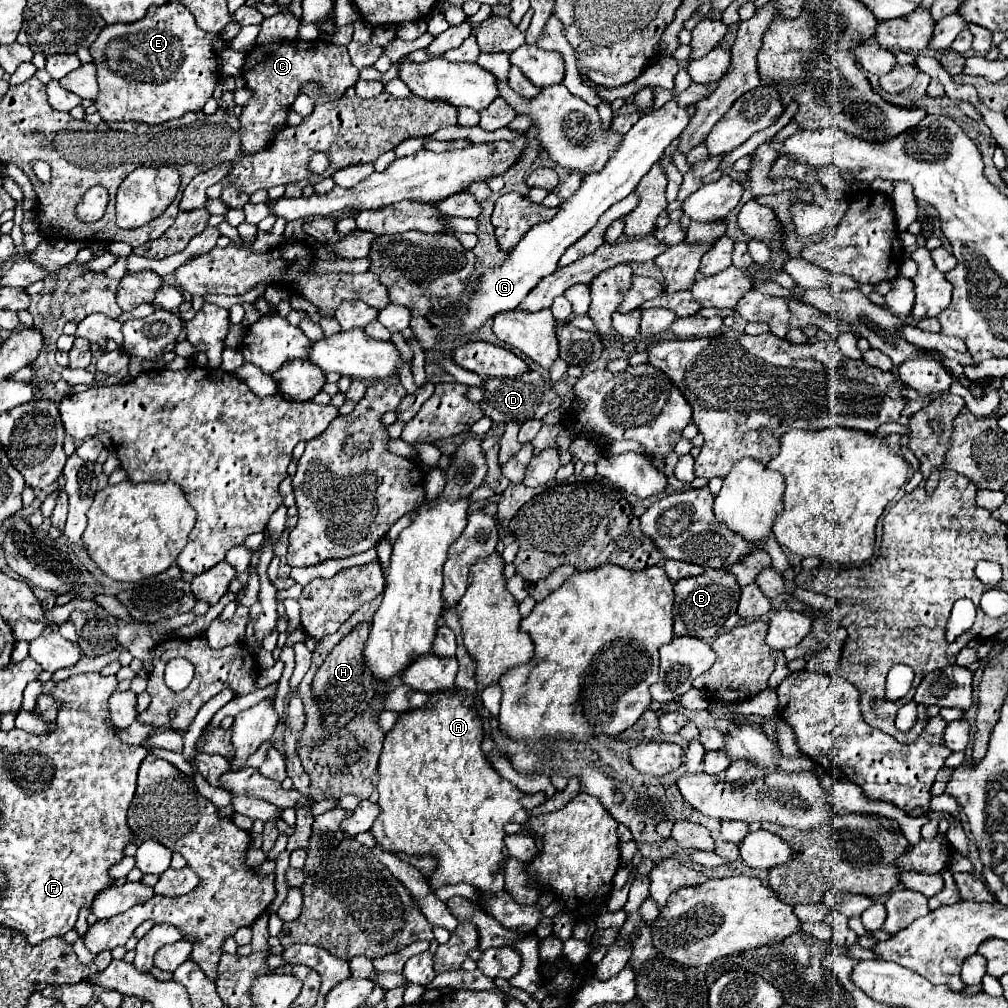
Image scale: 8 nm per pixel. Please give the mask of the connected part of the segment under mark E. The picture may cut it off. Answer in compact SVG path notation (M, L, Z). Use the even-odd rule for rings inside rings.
M165 3L149 7L147 15L135 23L107 25L97 37L97 43L89 49L93 63L97 65L99 95L93 101L103 121L135 121L147 125L163 125L171 119L179 119L189 111L201 111L219 81L217 55L211 51L211 43L219 35L201 31L191 11L181 3Z

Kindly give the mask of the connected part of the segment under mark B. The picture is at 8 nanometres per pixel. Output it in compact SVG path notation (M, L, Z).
M705 569L705 573L697 577L677 581L675 583L675 607L673 607L675 635L699 637L703 641L713 639L715 635L719 635L723 623L737 611L739 593L741 593L741 587L729 571Z

